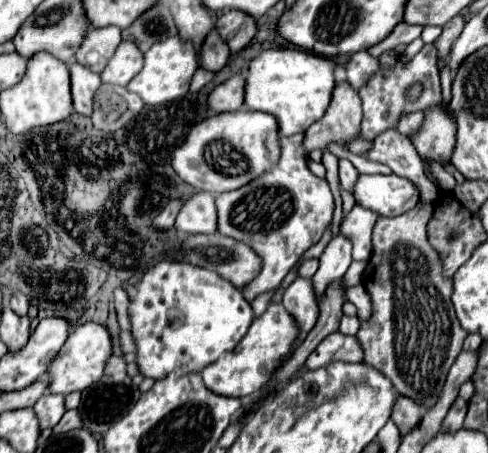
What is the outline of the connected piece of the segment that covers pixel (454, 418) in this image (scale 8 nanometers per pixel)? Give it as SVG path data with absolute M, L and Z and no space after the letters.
M458 398L456 404L452 404L452 408L450 408L450 412L448 412L448 416L446 416L444 424L442 424L442 430L456 430L456 428L460 428L464 424L464 418L466 418L466 406L468 406L468 402Z

